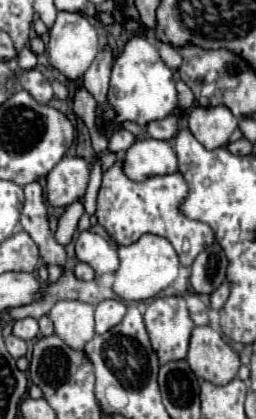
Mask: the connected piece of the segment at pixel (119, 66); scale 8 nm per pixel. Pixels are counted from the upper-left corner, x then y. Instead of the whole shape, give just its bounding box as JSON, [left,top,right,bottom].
[109,38,177,126]

